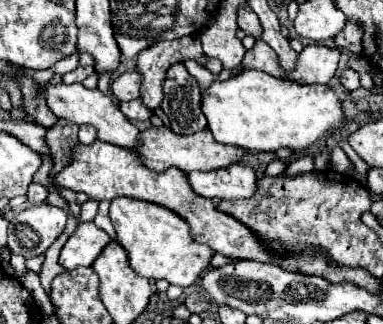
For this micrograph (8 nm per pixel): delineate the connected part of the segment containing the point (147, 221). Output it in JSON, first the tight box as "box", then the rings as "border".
{"box":[111,198,213,288],"border":[[[115,198],[111,200],[111,222],[117,230],[119,244],[127,252],[131,268],[143,278],[163,278],[169,284],[187,288],[199,280],[199,276],[209,268],[213,250],[189,234],[189,226],[183,218],[177,218],[171,210],[163,206],[153,206],[151,202],[141,202],[135,198]]]}

